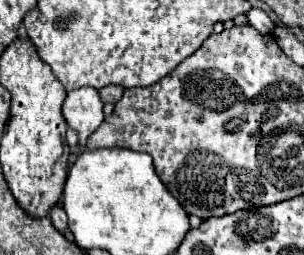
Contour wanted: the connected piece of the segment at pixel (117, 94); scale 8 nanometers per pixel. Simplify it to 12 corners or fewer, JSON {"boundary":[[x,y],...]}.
{"boundary":[[106,86],[100,90],[104,102],[116,104],[124,94],[122,86]]}

